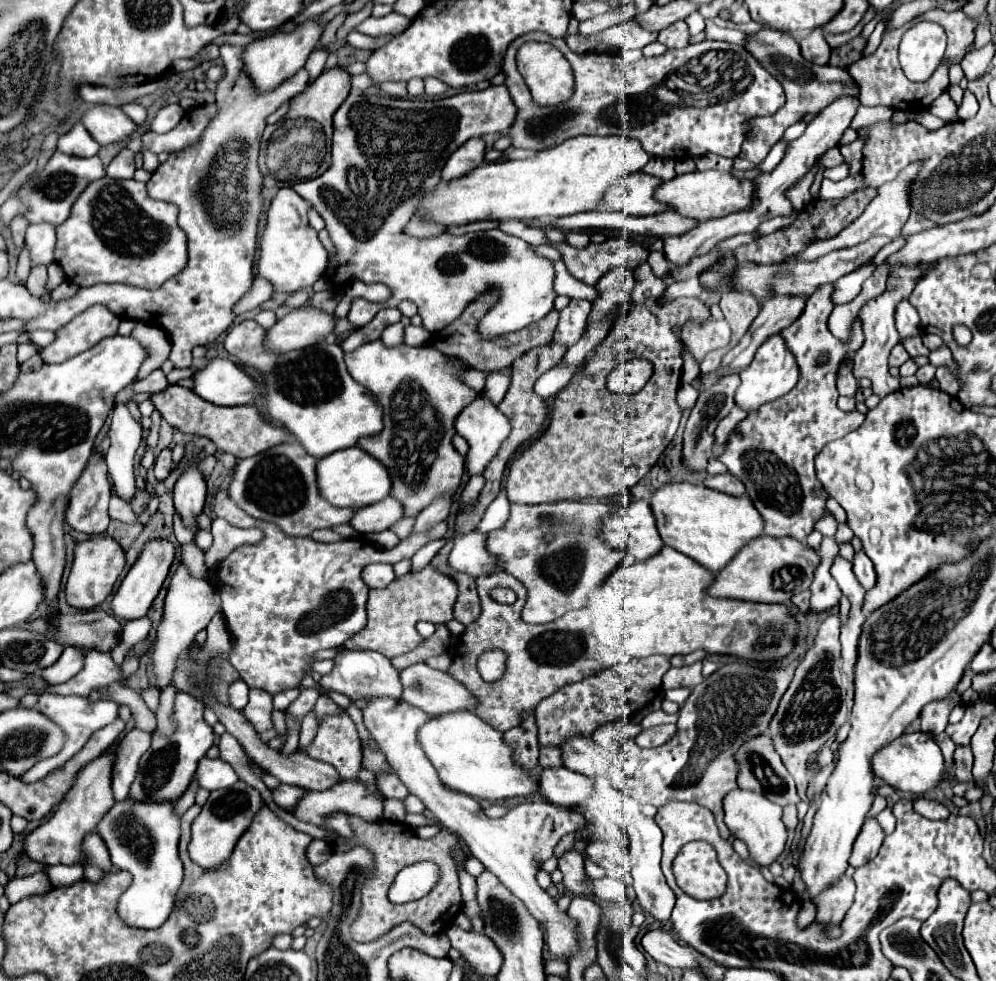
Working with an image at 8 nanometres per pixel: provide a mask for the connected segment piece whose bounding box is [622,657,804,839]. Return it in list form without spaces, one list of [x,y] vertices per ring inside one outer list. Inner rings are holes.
[[[798,657],[788,663],[778,665],[764,665],[758,661],[732,661],[716,669],[710,677],[706,677],[700,685],[692,689],[692,695],[686,699],[686,703],[678,711],[678,721],[684,721],[684,725],[678,725],[676,735],[656,747],[656,749],[640,749],[634,741],[626,741],[622,745],[624,751],[624,773],[626,773],[626,787],[624,791],[634,797],[638,803],[650,803],[654,807],[662,807],[668,801],[694,801],[702,807],[708,807],[714,813],[716,825],[720,829],[720,837],[728,839],[730,831],[724,825],[722,817],[722,797],[730,793],[730,789],[736,789],[736,777],[738,777],[738,763],[734,761],[734,753],[738,751],[738,745],[742,741],[762,735],[768,731],[768,725],[778,711],[780,699],[786,693],[792,675],[796,667],[800,665],[804,657]],[[756,669],[762,669],[760,675],[756,675]]]

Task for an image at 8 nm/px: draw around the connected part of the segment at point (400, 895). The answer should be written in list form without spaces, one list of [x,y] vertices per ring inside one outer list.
[[[420,862],[403,868],[390,887],[392,903],[410,903],[422,899],[438,881],[438,869],[432,862]]]

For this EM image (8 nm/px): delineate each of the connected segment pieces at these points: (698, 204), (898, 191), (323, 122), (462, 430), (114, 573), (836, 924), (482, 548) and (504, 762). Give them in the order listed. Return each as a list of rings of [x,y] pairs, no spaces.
[[[692,171],[684,175],[676,175],[670,181],[664,181],[656,191],[654,197],[664,205],[672,207],[672,211],[682,213],[684,217],[696,217],[696,221],[706,221],[714,217],[724,217],[728,213],[748,209],[752,205],[754,185],[746,179],[736,179],[730,173],[720,171]]]
[[[914,161],[914,165],[908,165],[894,181],[884,183],[878,187],[878,195],[870,201],[870,205],[866,207],[866,211],[852,223],[848,225],[840,235],[836,235],[834,239],[826,239],[826,241],[814,241],[804,253],[800,253],[798,257],[804,261],[814,261],[830,251],[836,249],[844,249],[844,247],[854,247],[874,235],[886,235],[890,239],[898,237],[902,231],[902,225],[908,221],[912,209],[910,209],[910,185],[914,183],[914,173],[918,173],[918,165],[922,165],[922,161]]]
[[[332,67],[332,69],[326,69],[322,75],[318,75],[302,93],[298,93],[292,101],[290,101],[290,109],[286,113],[286,119],[298,119],[298,117],[304,117],[304,119],[314,119],[320,123],[324,135],[326,135],[326,141],[330,145],[330,139],[332,139],[332,115],[334,111],[344,103],[344,99],[348,97],[350,93],[350,79],[352,75],[344,69],[344,67]]]
[[[478,395],[458,415],[458,419],[456,419],[456,433],[462,435],[468,441],[468,445],[470,445],[470,449],[468,449],[468,453],[464,457],[466,459],[466,471],[470,475],[478,475],[478,473],[484,471],[484,467],[488,465],[488,461],[496,455],[496,451],[502,445],[502,441],[510,435],[510,423],[508,423],[508,419],[500,413],[500,409],[488,397]]]
[[[96,537],[84,543],[78,543],[74,549],[74,565],[66,583],[66,601],[76,609],[92,609],[100,605],[114,589],[122,569],[124,569],[124,551],[112,537]]]
[[[846,875],[828,891],[824,891],[822,895],[818,895],[814,899],[814,905],[818,907],[818,923],[824,925],[824,933],[826,937],[840,937],[842,935],[842,917],[846,917],[846,911],[852,905],[854,899],[854,881],[848,879]]]
[[[464,533],[464,535],[452,535],[454,547],[448,555],[448,565],[454,571],[480,577],[480,575],[490,575],[498,571],[500,567],[496,565],[496,557],[486,551],[486,535],[480,533]]]
[[[454,711],[428,717],[428,721],[418,729],[418,743],[438,771],[442,785],[454,791],[490,801],[502,801],[506,797],[520,795],[526,797],[538,791],[540,767],[534,771],[524,771],[514,765],[512,751],[506,747],[502,733],[486,725],[478,715],[470,711]]]

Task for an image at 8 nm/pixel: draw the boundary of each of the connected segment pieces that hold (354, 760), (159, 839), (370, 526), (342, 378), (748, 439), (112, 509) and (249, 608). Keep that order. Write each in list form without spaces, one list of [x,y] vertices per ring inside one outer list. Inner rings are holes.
[[[348,713],[326,717],[314,741],[298,751],[332,765],[338,771],[340,781],[356,781],[362,769],[362,745]]]
[[[118,801],[98,823],[98,835],[106,843],[112,863],[132,873],[132,885],[122,893],[118,903],[120,919],[130,927],[160,927],[174,905],[176,891],[182,883],[182,861],[178,857],[180,815],[174,811],[176,801]]]
[[[386,497],[386,501],[376,501],[374,505],[358,509],[348,525],[358,533],[378,533],[386,531],[398,519],[402,519],[402,505],[394,497]]]
[[[254,319],[236,323],[224,341],[228,355],[236,357],[242,367],[256,369],[266,387],[266,415],[274,425],[288,429],[312,457],[320,459],[338,449],[354,447],[358,437],[382,431],[380,403],[358,385],[346,371],[344,351],[338,343],[318,343],[302,351],[270,353],[264,345],[266,329]]]
[[[834,283],[820,285],[808,297],[802,317],[780,333],[786,347],[798,361],[798,385],[786,397],[762,405],[756,415],[748,415],[734,429],[734,433],[730,433],[728,445],[720,455],[720,461],[730,469],[730,473],[746,485],[748,497],[764,519],[764,533],[770,537],[790,535],[802,543],[806,543],[806,537],[814,531],[816,521],[826,513],[826,501],[830,499],[826,489],[822,489],[816,479],[814,457],[826,443],[842,439],[864,421],[862,413],[844,413],[836,405],[836,373],[848,353],[862,347],[862,319],[854,317],[846,341],[834,337],[828,329],[828,317],[836,307],[830,305],[830,293],[834,293]],[[820,353],[830,355],[830,361],[824,367],[818,367],[816,363]]]
[[[112,493],[110,498],[109,516],[112,520],[118,520],[128,524],[136,524],[138,518],[131,506],[122,501],[115,493]]]
[[[220,491],[214,497],[214,513],[226,519],[232,525],[242,529],[258,527],[264,533],[264,539],[254,545],[236,547],[216,569],[216,587],[222,597],[222,613],[226,617],[228,629],[234,639],[228,661],[240,673],[248,687],[264,689],[270,695],[276,695],[284,689],[300,687],[304,675],[312,671],[314,653],[330,647],[342,647],[346,639],[358,633],[366,625],[366,601],[368,587],[360,579],[360,573],[370,563],[398,563],[412,557],[422,545],[428,543],[428,535],[412,535],[410,539],[400,541],[394,549],[378,549],[364,539],[344,539],[338,543],[318,543],[310,537],[288,537],[276,525],[258,521],[238,509],[226,491]]]

